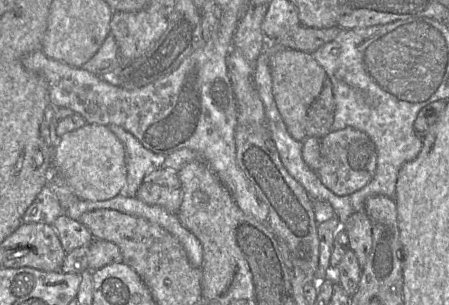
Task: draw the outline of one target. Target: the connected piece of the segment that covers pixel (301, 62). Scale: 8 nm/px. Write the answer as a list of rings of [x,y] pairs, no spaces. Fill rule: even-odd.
[[[285,48],[270,59],[273,96],[289,134],[298,141],[307,138],[305,120],[309,106],[319,95],[326,72],[311,53]]]

